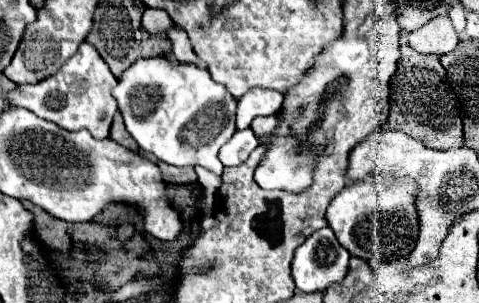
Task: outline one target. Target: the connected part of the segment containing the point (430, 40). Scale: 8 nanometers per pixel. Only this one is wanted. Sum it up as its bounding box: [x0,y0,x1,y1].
[408,16,458,56]

